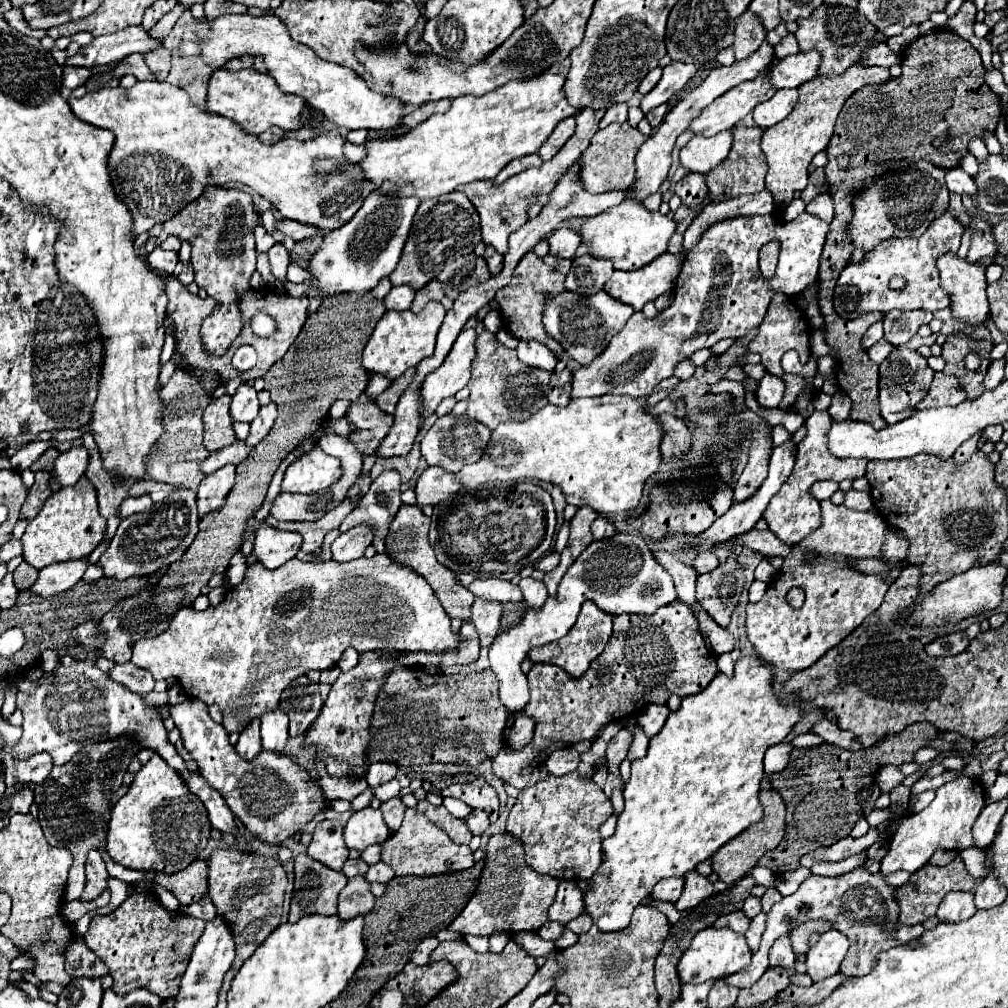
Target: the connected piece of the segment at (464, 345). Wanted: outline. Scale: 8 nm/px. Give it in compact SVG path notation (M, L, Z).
M473 315L465 323L465 329L459 333L459 337L457 337L451 353L443 361L443 365L425 379L425 383L419 391L419 397L423 403L423 419L427 415L431 415L443 399L453 397L459 389L463 389L467 385L467 381L471 377L471 365L475 359L475 339L477 339L475 325L477 323L479 323L479 319L477 319L477 315Z

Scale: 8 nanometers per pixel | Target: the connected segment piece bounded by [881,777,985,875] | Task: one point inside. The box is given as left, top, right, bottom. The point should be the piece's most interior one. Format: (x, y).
(946, 824)

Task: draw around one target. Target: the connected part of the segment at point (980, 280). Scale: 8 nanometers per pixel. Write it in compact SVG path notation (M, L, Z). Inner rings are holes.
M945 253L943 257L939 257L937 267L939 267L939 273L941 273L941 285L951 295L953 315L957 319L973 325L973 327L979 327L979 323L983 323L989 317L989 301L987 301L987 295L985 295L987 265L981 263L981 261L969 263L965 257L959 257L957 253Z

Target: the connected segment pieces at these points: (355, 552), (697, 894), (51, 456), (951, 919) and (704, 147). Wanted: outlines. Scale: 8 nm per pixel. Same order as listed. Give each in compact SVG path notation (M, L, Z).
M357 525L333 541L333 545L331 545L333 559L339 563L359 559L359 557L363 557L365 549L371 545L371 541L373 541L373 529L365 527L365 525L361 525L361 527Z
M691 871L691 873L685 875L685 887L683 887L683 893L681 893L679 901L675 903L675 907L679 911L693 909L703 899L711 897L711 893L713 893L713 885L709 883L709 879L703 877L701 873L697 873L697 871Z
M55 447L47 449L33 465L31 465L31 471L49 471L51 473L51 465L55 463L55 457L59 455L59 451Z
M949 893L943 899L943 905L939 905L937 919L941 923L959 923L967 921L975 911L973 893Z
M723 131L715 137L693 137L683 149L681 149L681 165L687 171L695 173L707 173L713 167L717 167L731 149L733 133Z

